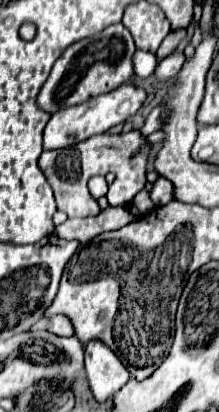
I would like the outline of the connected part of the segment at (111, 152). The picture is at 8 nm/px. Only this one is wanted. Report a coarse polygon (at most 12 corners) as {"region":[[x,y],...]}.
{"region":[[141,130],[97,134],[43,152],[39,168],[71,218],[99,212],[87,188],[115,174],[109,206],[147,184],[151,144]]}

